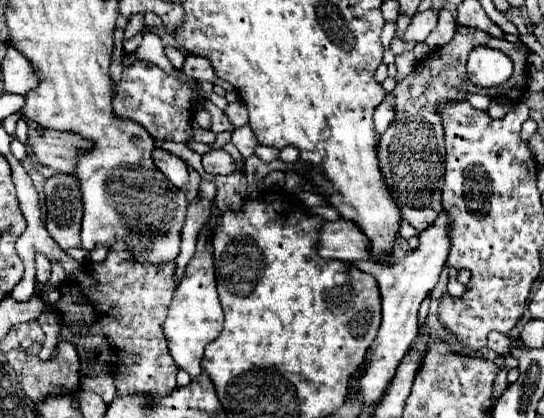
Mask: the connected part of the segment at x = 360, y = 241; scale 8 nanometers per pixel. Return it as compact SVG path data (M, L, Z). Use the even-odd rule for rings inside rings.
M352 220L326 222L320 234L320 256L332 260L372 260L370 238Z

